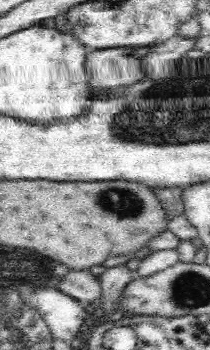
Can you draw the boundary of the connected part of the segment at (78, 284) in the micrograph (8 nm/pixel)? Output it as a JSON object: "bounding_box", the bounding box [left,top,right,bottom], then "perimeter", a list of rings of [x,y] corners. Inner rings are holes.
{"bounding_box":[56,269,102,306],"perimeter":[[[88,269],[68,271],[64,277],[60,277],[56,288],[77,299],[83,306],[100,298],[102,293],[100,282]]]}

